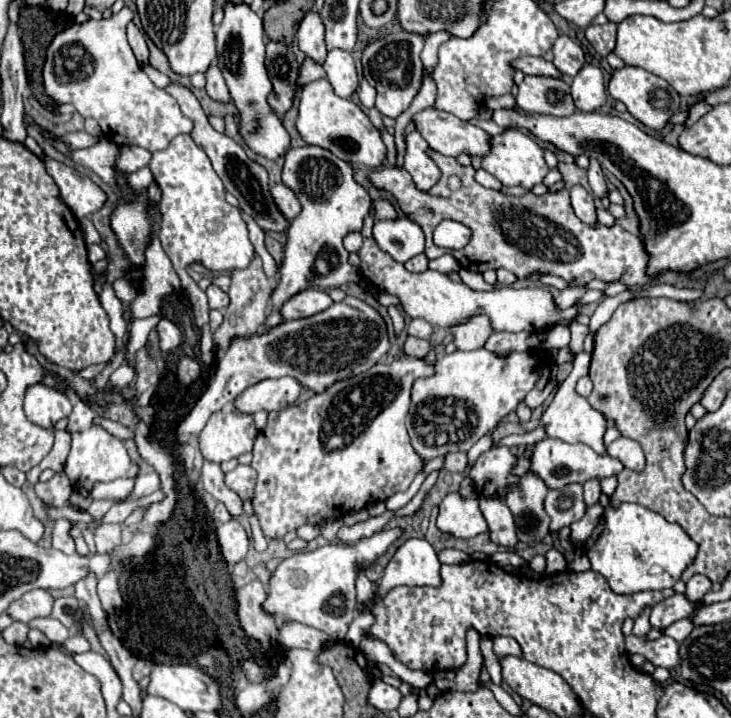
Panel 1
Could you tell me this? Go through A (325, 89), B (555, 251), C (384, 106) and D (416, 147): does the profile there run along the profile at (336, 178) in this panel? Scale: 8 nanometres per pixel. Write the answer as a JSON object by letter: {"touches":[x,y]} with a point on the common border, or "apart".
{"A":{"touches":[332,153]},"B":{"touches":[356,179]},"C":"apart","D":"apart"}

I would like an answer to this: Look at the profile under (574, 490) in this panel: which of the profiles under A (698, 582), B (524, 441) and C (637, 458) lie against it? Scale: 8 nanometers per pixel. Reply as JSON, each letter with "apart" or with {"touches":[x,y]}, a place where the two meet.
{"A":"apart","B":"apart","C":"apart"}

